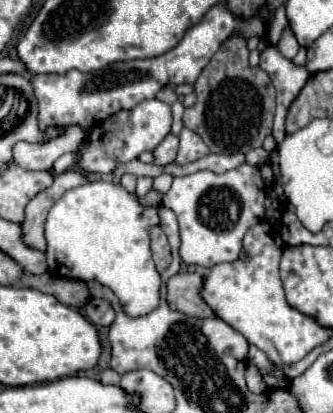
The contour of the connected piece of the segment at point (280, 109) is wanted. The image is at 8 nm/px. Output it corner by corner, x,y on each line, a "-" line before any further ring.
269,45
261,53
259,67
269,73
275,89
277,89
277,113
275,113
275,125
273,125
273,137
277,143
285,137
285,115
291,105
291,101
299,95
303,85
309,79
309,71
305,67
293,65
289,59
281,57
275,45

